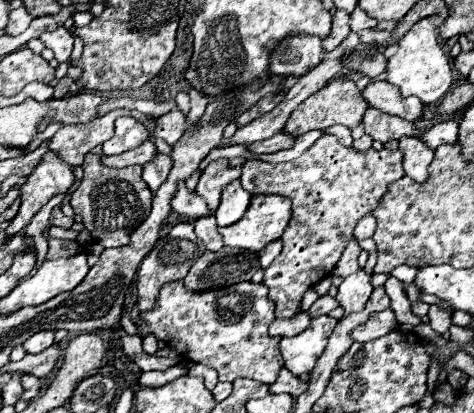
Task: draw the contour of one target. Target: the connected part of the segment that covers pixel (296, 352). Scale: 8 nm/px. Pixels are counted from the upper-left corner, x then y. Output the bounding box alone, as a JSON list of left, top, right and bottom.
[279,314,335,376]

